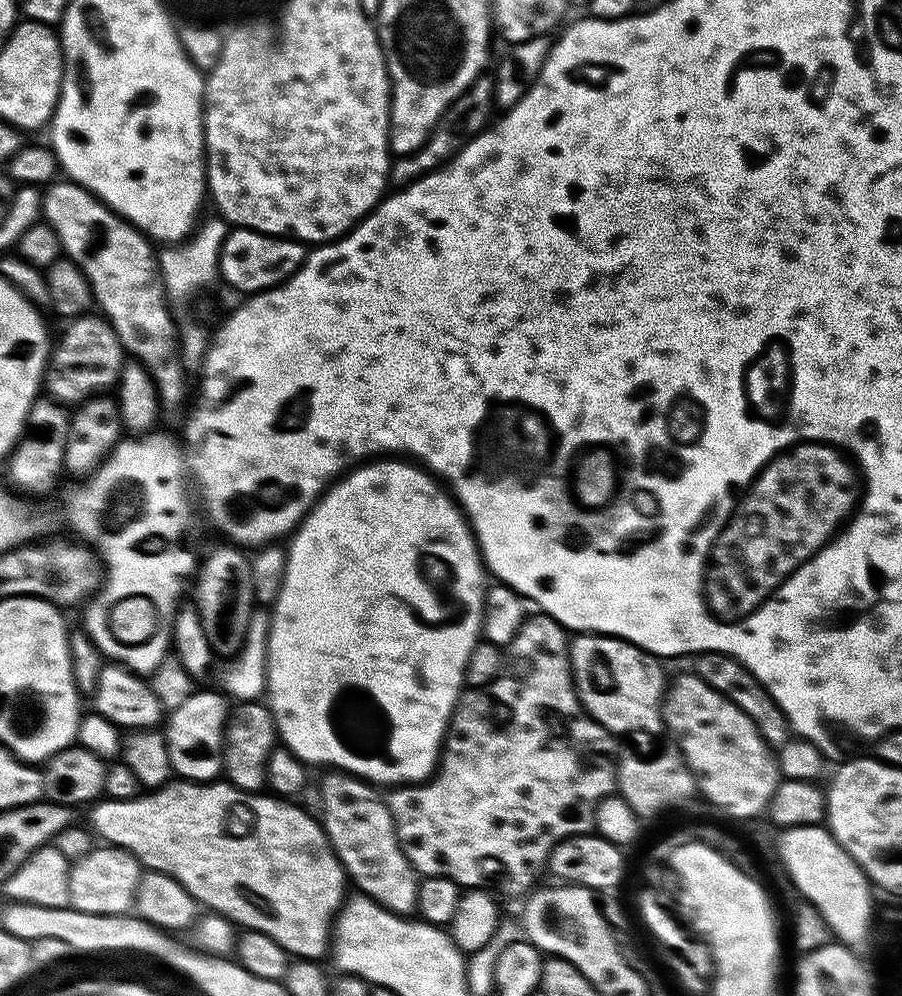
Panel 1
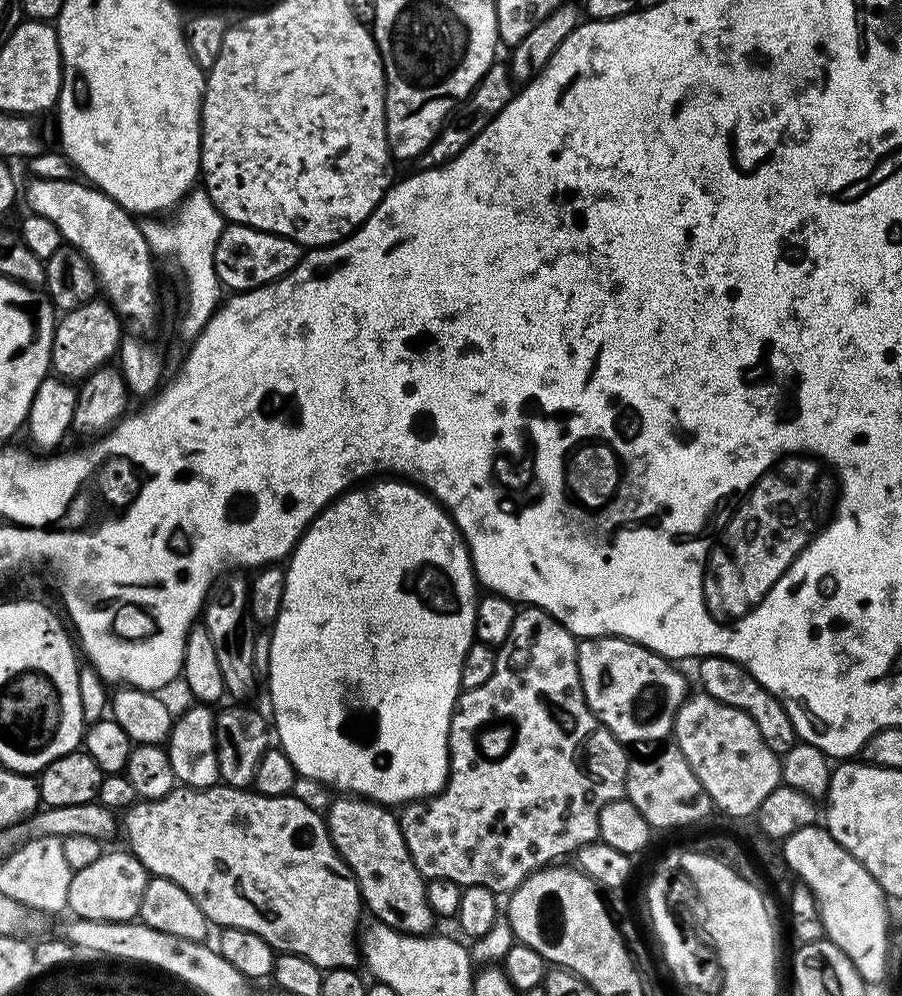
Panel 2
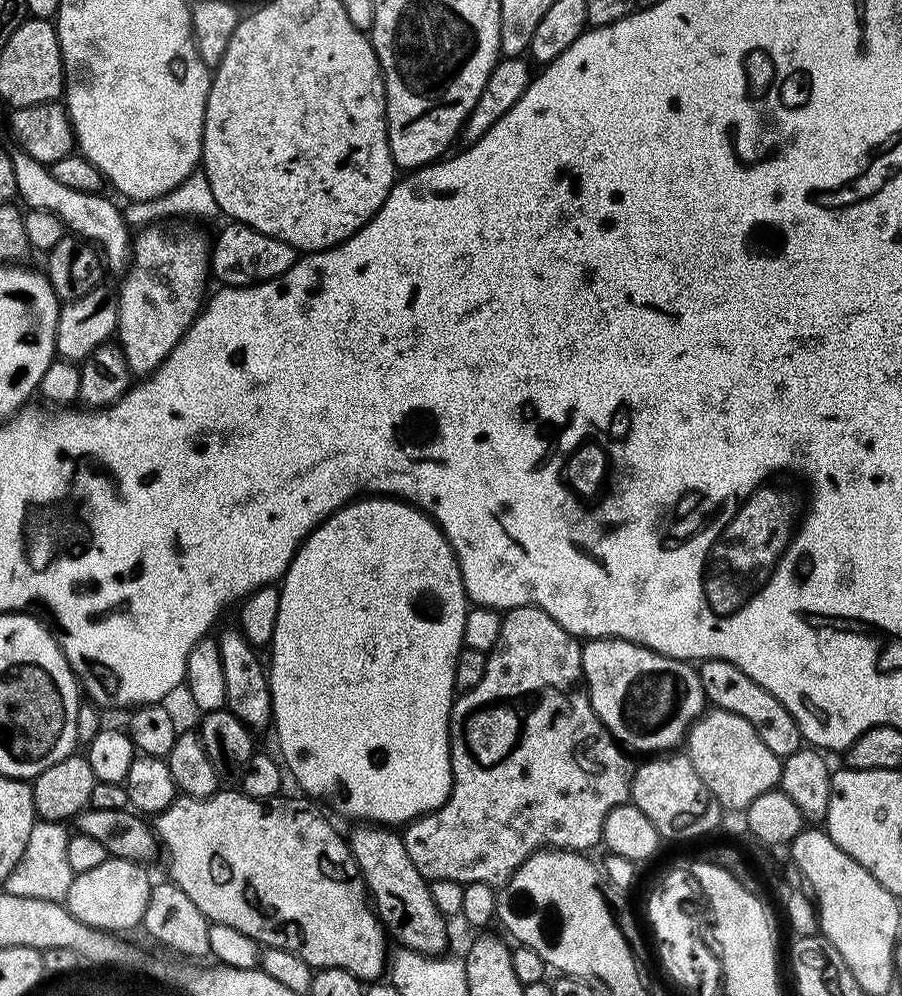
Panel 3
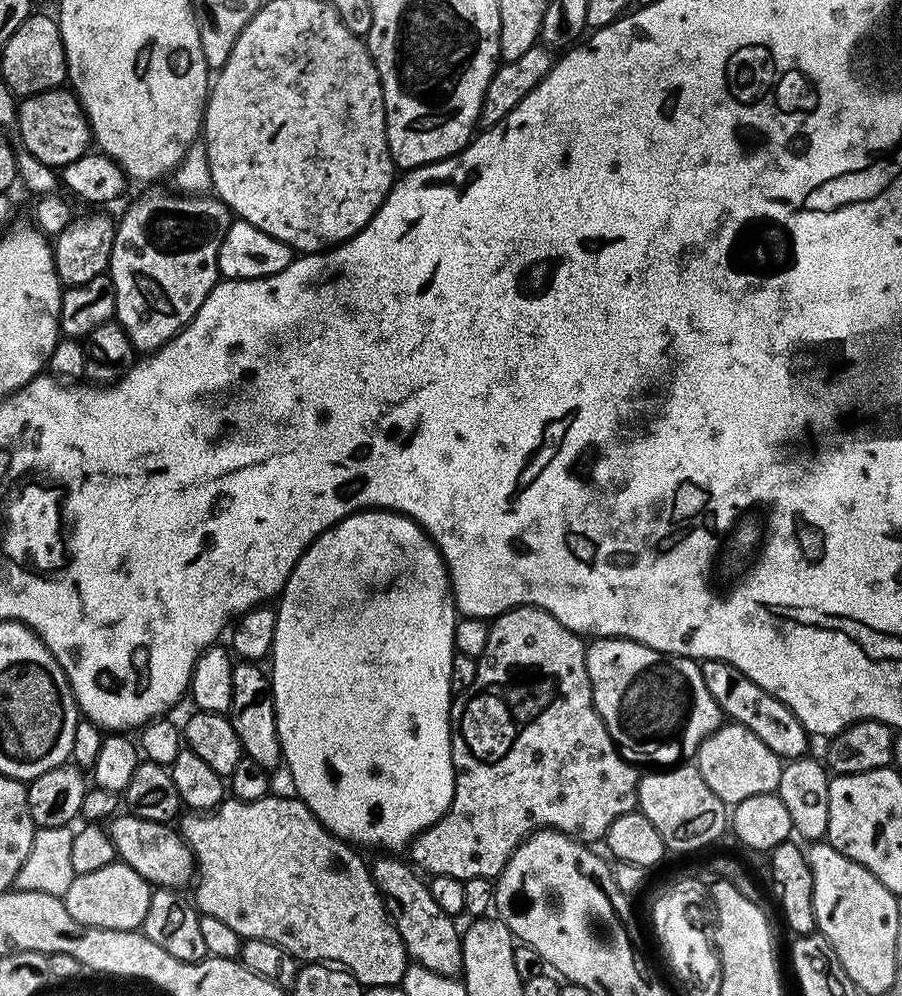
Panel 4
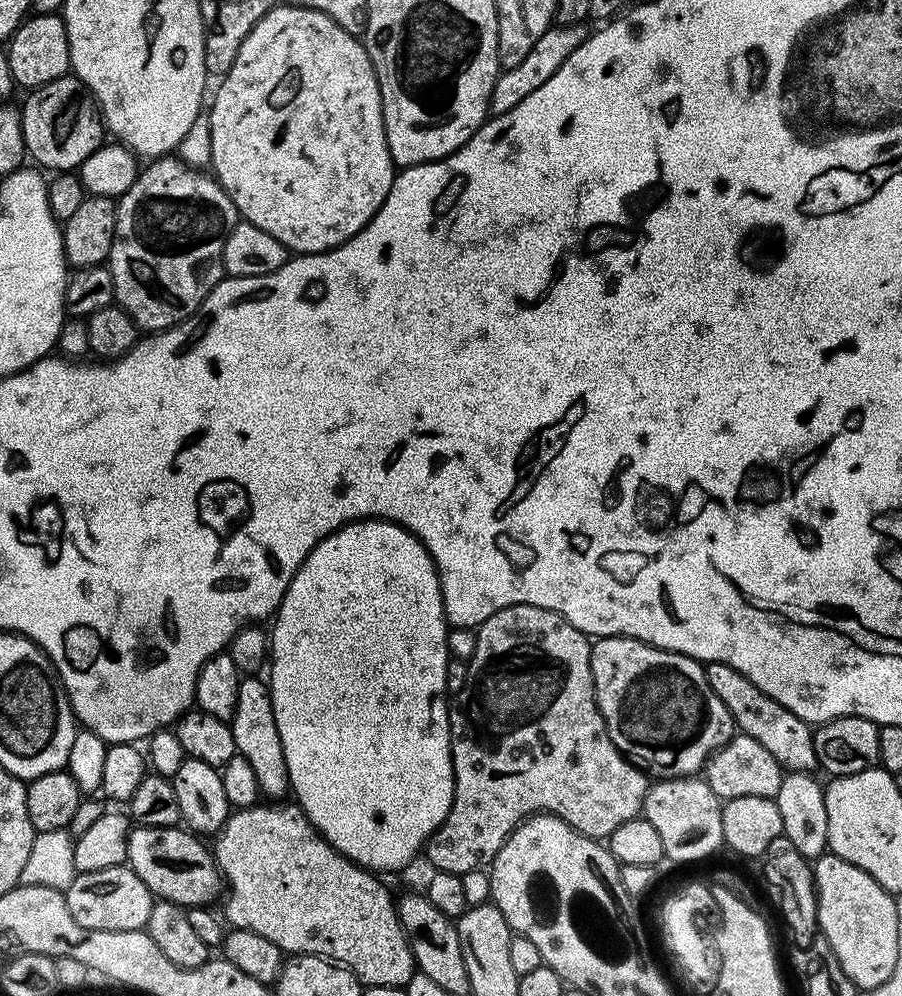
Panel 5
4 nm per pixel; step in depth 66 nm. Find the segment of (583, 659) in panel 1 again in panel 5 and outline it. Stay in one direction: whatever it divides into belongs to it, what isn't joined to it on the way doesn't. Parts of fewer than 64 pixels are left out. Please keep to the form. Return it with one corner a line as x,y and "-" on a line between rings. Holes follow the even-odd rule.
605,636
592,644
596,705
616,749
624,753
641,772
651,773
656,778
697,775
710,757
732,739
734,725
730,710
726,710
722,698
710,690
704,670
705,665
699,660
656,648
653,644
644,644
631,636

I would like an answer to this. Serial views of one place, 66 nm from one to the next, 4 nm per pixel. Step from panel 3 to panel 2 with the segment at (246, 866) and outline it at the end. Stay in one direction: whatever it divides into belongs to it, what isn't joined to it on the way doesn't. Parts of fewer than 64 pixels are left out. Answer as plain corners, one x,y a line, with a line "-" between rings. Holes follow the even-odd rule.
178,786
166,798
161,800
150,800
147,802
137,802
123,813
122,828
129,832
132,840
130,851
141,862
142,866
152,876
161,876
186,890
194,902
198,902
198,910
202,910
204,917
213,925
218,924
221,929
236,927
238,930
249,931
262,938
275,949
277,953
289,952
298,954
314,966
322,970
334,968
346,968
355,965
356,960
356,927
360,924
360,912
362,913
362,901
360,898
360,887
352,871
348,869
348,864
344,861
336,850
332,841
332,836
328,832
328,826
323,815
320,816
304,800
299,800
296,794
286,796
260,796
254,790
242,788
230,788
227,786
217,786
214,788
186,788

